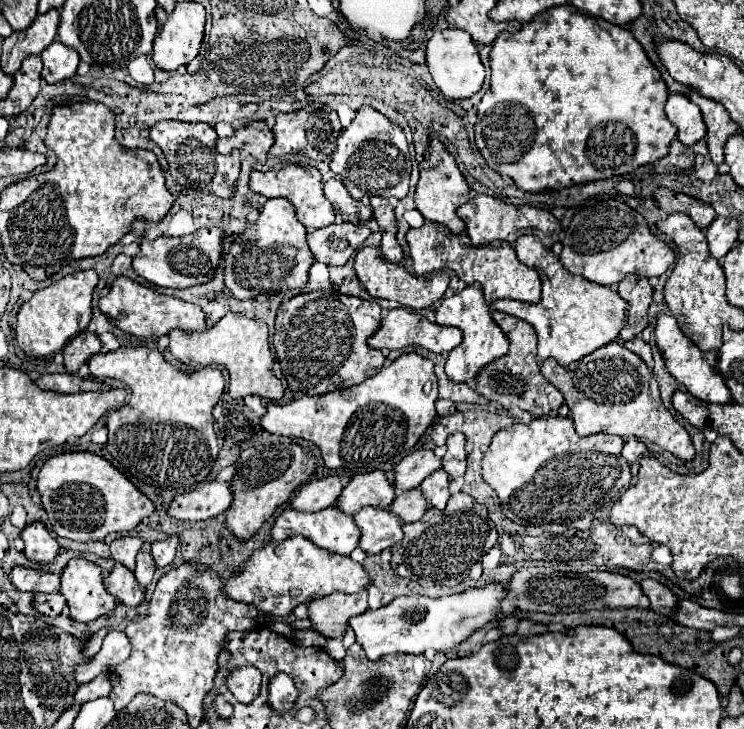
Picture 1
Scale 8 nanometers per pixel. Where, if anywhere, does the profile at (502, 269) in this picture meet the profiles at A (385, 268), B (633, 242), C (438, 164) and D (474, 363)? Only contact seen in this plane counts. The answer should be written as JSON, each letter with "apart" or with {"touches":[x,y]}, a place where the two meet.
{"A":{"touches":[430,273]},"B":"apart","C":{"touches":[445,225]},"D":{"touches":[482,289]}}

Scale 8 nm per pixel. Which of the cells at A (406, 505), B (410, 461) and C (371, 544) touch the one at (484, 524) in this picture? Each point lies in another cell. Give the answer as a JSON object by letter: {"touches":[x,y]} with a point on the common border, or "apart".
{"A":{"touches":[418,519]},"B":"apart","C":{"touches":[402,539]}}

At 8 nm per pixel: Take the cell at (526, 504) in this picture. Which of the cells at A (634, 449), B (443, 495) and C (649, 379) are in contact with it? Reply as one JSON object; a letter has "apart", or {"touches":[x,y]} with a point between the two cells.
{"A":{"touches":[622,454]},"B":"apart","C":{"touches":[592,434]}}

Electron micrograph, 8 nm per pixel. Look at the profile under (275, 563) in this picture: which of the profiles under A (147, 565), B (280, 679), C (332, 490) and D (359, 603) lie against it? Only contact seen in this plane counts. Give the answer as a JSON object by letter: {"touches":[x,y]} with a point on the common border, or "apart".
{"A":"apart","B":"apart","C":"apart","D":{"touches":[335,592]}}

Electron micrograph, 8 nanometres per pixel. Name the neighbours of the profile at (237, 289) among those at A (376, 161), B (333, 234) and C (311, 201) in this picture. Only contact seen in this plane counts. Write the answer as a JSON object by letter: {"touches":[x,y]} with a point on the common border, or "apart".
{"A":"apart","B":{"touches":[309,246]},"C":{"touches":[294,211]}}

